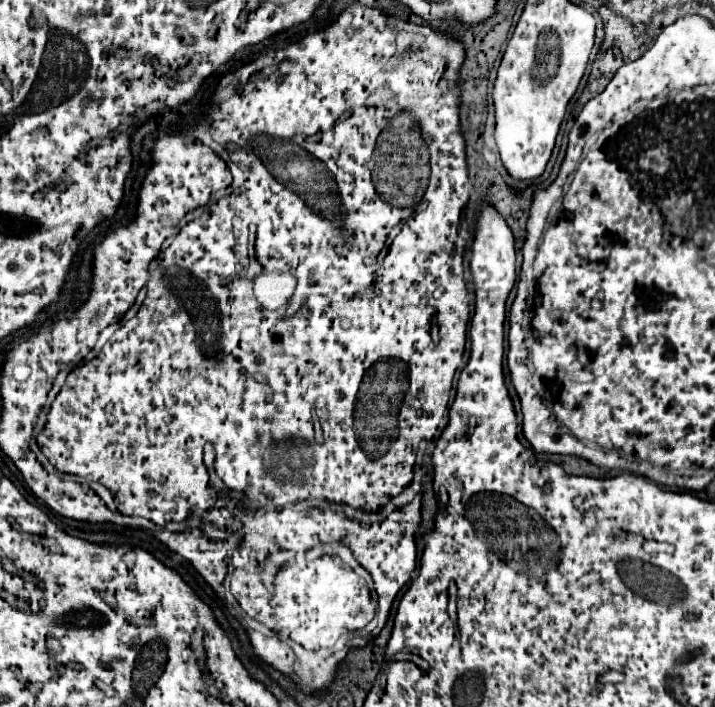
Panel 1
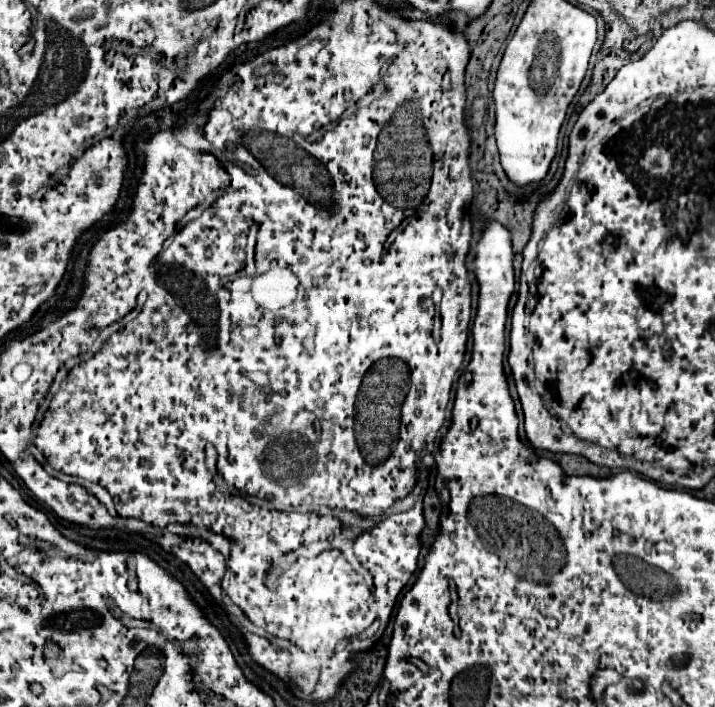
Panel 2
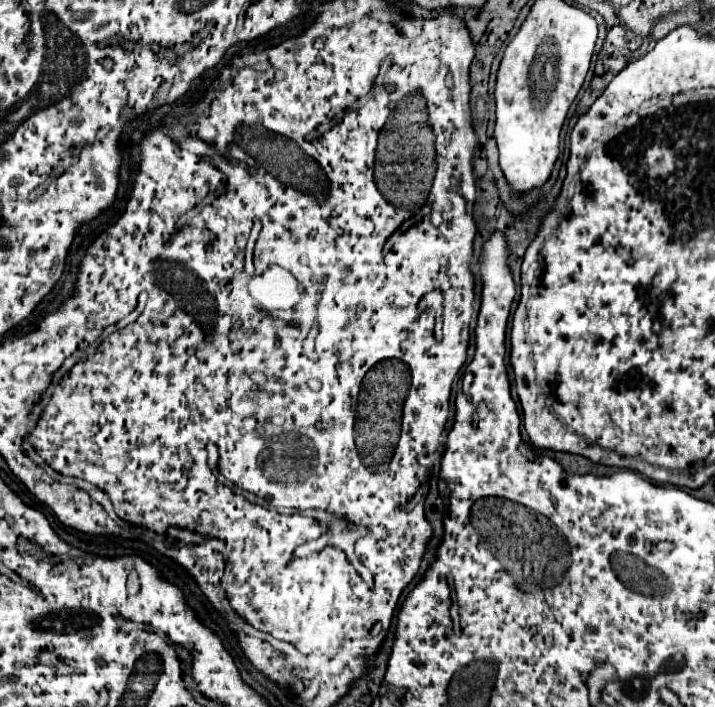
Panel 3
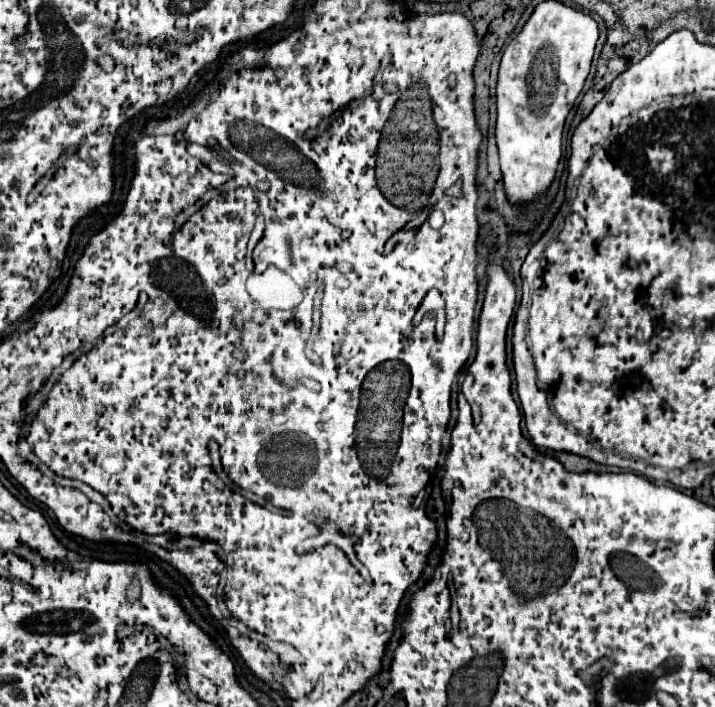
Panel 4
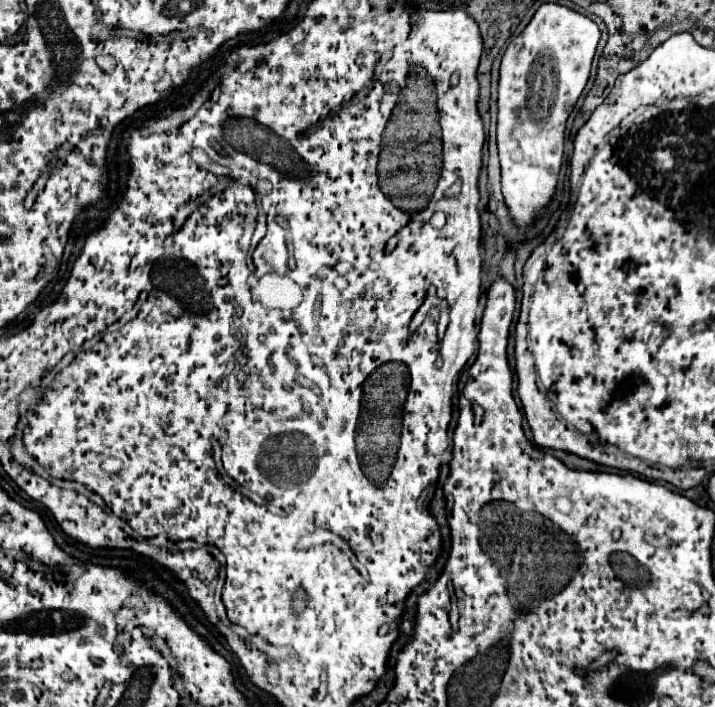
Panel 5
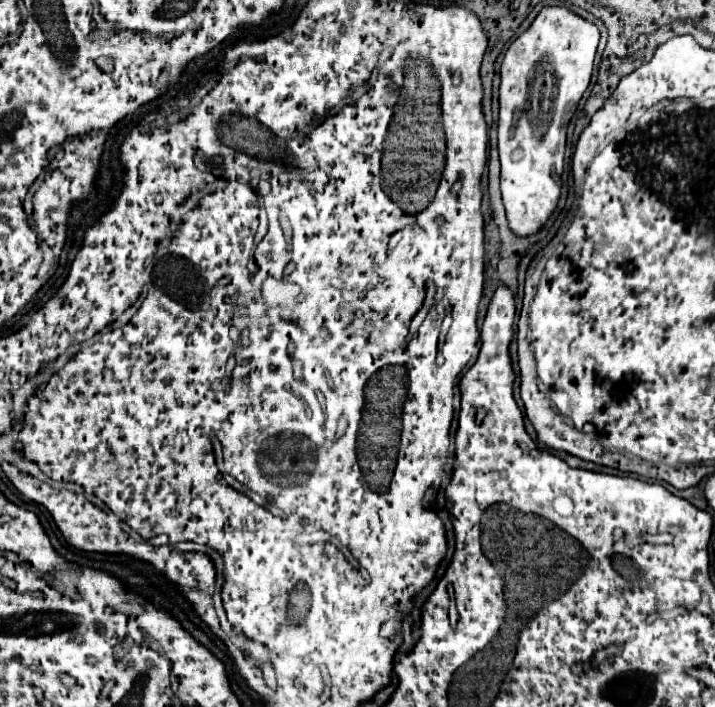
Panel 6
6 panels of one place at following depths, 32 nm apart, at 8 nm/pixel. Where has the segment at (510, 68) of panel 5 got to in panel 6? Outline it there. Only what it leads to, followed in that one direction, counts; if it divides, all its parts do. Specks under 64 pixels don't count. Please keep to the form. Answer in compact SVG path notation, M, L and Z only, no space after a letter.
M546 6L530 28L504 54L500 66L498 150L502 164L502 200L510 228L518 236L534 234L560 196L566 128L590 84L600 30L568 8Z

